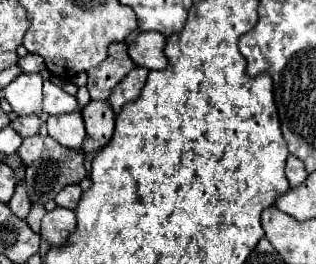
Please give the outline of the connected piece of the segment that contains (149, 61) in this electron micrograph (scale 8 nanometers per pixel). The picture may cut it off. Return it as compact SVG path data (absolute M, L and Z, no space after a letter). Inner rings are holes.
M141 31L135 41L129 45L129 57L139 67L147 69L165 69L167 57L165 57L165 37L161 33L145 33Z

